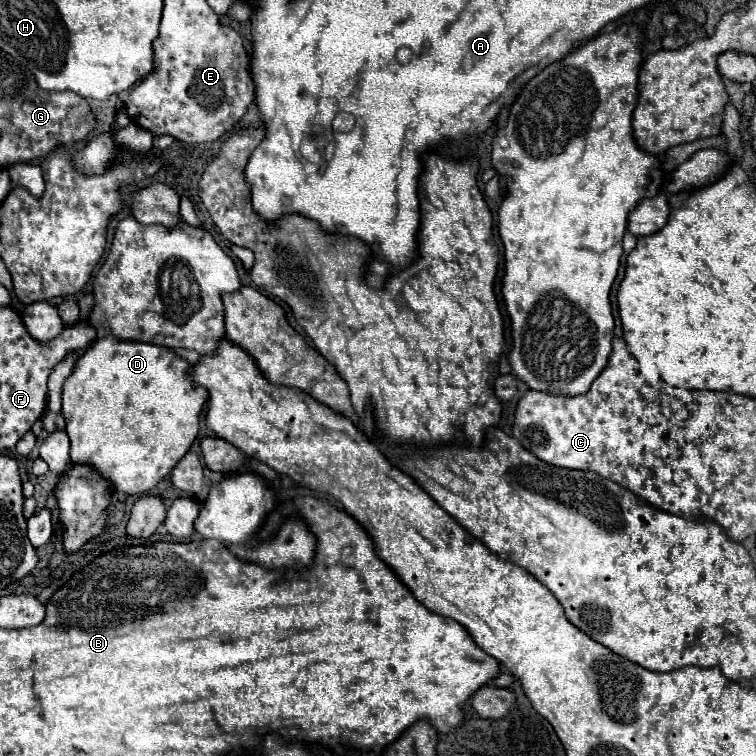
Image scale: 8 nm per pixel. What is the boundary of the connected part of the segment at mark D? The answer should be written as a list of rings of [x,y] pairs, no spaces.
[[[110,335],[88,345],[76,359],[72,375],[62,385],[62,415],[66,417],[72,463],[94,465],[116,491],[128,495],[150,491],[188,453],[200,431],[200,415],[208,399],[208,389],[192,381],[190,369],[192,365],[172,349],[152,343],[122,341]]]

